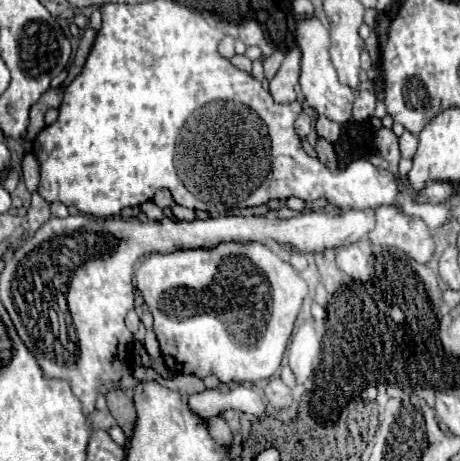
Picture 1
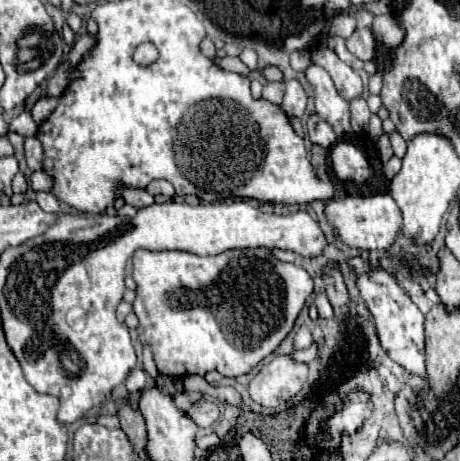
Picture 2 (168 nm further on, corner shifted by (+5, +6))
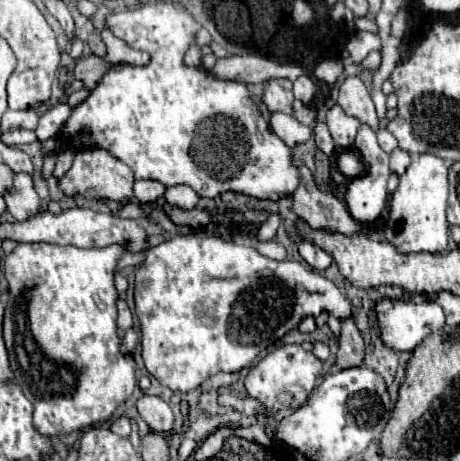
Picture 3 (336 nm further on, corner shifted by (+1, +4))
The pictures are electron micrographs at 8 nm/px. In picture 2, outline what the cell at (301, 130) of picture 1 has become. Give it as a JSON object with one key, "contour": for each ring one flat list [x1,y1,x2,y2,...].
{"contour":[[287,81,285,87,287,87,287,93,281,103,283,111,287,113,287,117,303,117,305,103,307,103,307,95,303,87,299,85,299,81]]}

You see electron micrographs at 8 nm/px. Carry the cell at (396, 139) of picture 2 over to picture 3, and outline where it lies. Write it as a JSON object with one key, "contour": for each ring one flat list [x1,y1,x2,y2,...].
{"contour":[[395,149,395,151,391,153,391,163,389,163,391,173,395,173,395,175,401,177,401,175,405,173,405,169,409,167,409,163,411,163,411,157,409,157,405,151]]}

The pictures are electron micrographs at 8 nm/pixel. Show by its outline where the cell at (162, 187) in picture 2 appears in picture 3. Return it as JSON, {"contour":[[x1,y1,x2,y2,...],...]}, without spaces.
{"contour":[[135,181,133,185,133,193,141,203,149,203,149,201,157,201,159,197,163,197,165,193,165,185,161,185,159,181]]}

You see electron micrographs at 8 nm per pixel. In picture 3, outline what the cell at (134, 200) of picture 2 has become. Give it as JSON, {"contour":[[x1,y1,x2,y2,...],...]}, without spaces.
{"contour":[[101,147,79,149,73,161,73,167,61,179,61,189,65,195,83,195,87,199,113,199,113,201,129,201,133,199,133,171,119,159,115,159,109,151]]}

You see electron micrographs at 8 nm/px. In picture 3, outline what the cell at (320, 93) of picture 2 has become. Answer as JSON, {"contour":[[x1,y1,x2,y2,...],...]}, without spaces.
{"contour":[[333,105,327,113,329,133,341,149,353,149,359,125,361,123,355,117,349,117,339,105]]}

